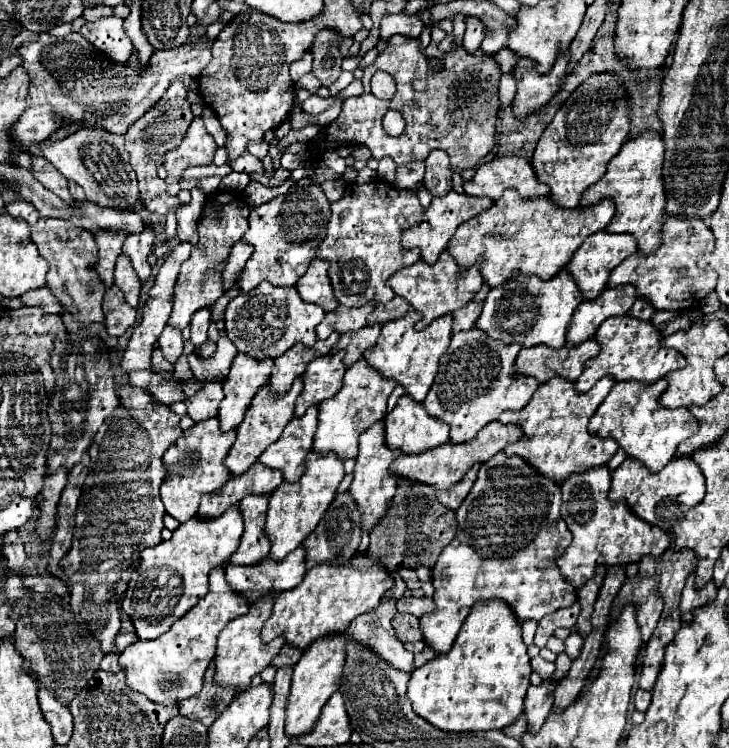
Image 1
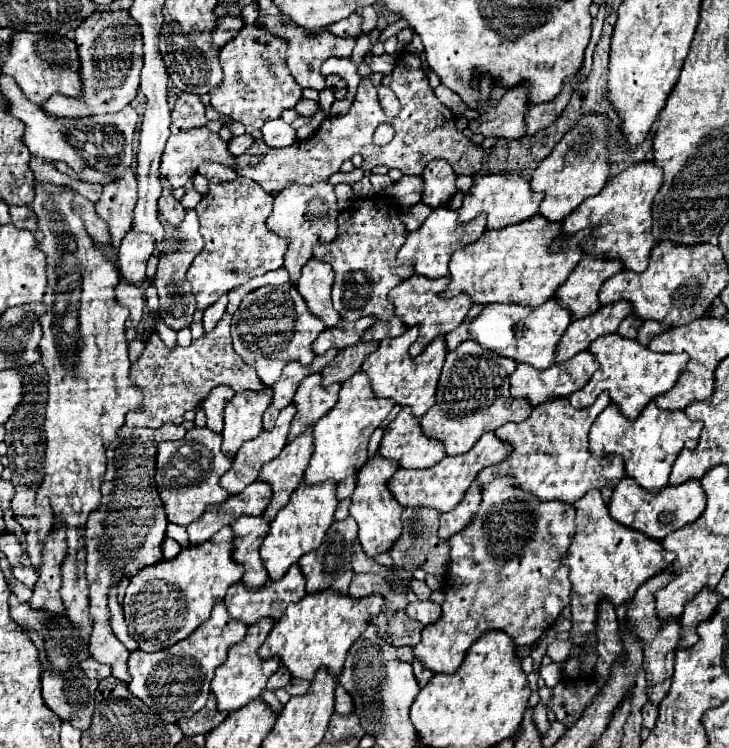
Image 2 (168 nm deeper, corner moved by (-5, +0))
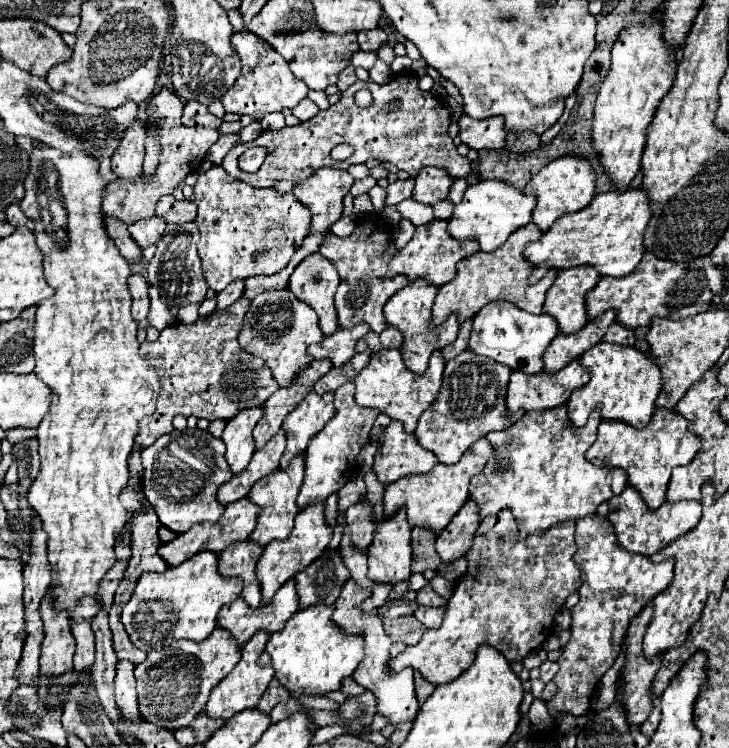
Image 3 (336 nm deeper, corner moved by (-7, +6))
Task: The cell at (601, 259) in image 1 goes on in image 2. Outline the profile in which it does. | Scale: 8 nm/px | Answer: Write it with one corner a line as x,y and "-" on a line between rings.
583,255
583,259
577,263
577,267
553,297
561,307
567,307
567,311
571,311
571,319
583,319
601,307
597,299
601,285
619,271
619,261
601,261
591,255

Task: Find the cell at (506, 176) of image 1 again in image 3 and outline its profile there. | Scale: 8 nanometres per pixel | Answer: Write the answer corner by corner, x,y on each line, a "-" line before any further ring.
477,181
475,185
467,187
463,201
455,205
453,217
449,219
449,233
455,239
477,239
481,251
495,251
515,229
531,221
535,203
535,197
525,197
523,191
509,185
507,181

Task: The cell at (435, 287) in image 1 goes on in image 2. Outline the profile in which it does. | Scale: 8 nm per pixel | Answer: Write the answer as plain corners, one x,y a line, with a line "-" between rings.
413,275
409,277
405,283
399,283
395,289
391,289
391,303
395,305
395,315
403,321
403,325
409,327
419,327
419,337
417,341
409,347
409,355
417,357
421,355
421,351
437,337
445,337
447,333
451,333
459,323
463,323
463,319
467,317
469,309
471,309
471,299
467,295
457,295
453,299
441,299
439,293
445,291
449,279
423,279
421,275

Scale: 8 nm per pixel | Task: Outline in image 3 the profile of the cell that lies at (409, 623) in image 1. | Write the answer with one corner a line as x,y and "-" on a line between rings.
397,599
379,607
379,617
383,619
385,631
393,637
393,641
403,641
405,645
417,645
421,641
427,627
415,619
413,611
415,603
407,599

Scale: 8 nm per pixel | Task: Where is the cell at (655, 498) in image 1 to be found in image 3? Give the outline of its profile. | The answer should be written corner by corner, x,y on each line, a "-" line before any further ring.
627,485
623,493
619,493
609,501
607,519
613,523
617,539
627,551
633,551
639,555
653,555
659,549
663,549
669,541
677,539
681,533
687,533
689,529
693,529
693,525
697,525
697,521
701,519
701,511
703,511
701,501
693,501
693,499
665,501
659,509
649,509
643,497
637,493
637,489

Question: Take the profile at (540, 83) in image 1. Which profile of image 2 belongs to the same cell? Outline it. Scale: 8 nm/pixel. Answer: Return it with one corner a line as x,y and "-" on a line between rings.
519,85
519,87
509,89
501,97
501,101
495,107
489,109
487,115
481,115
481,117
469,121
469,129
473,133
483,135
483,137
491,137
493,135
493,137
505,137
505,139
519,139
519,137
525,135
525,119
523,119
525,113
527,113
527,87

